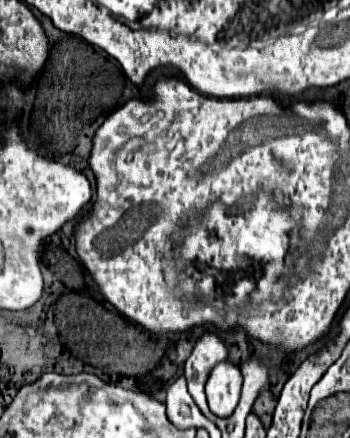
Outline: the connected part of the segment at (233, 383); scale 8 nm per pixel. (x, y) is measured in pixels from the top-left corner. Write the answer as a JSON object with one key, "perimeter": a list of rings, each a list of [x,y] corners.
{"perimeter":[[[221,362],[211,370],[211,376],[207,380],[205,392],[209,400],[209,408],[215,416],[225,418],[235,412],[241,396],[241,384],[243,376],[237,366],[231,362]]]}

